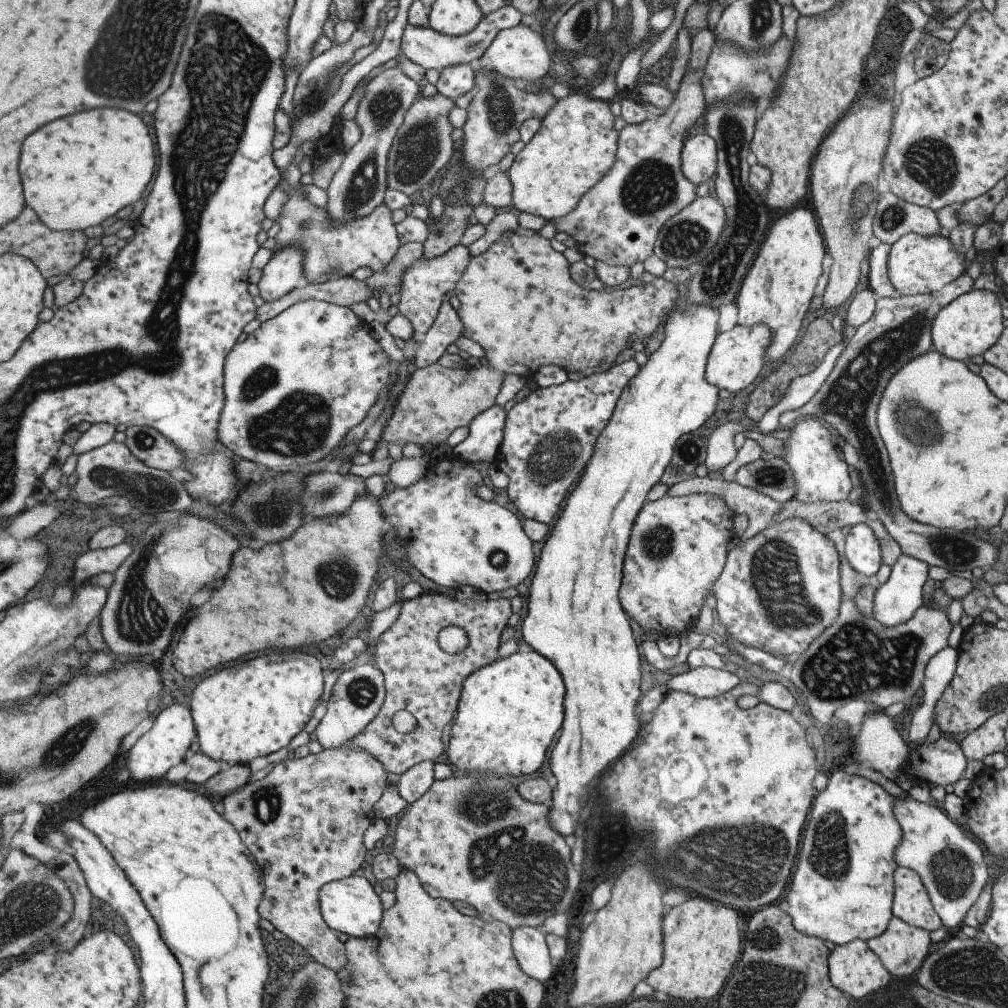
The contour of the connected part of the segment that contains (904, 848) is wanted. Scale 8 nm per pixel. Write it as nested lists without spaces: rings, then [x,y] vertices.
[[[911,796],[907,800],[895,798],[893,816],[903,832],[903,838],[893,852],[897,868],[913,870],[921,878],[931,906],[947,930],[963,926],[963,916],[977,902],[983,886],[993,876],[985,866],[979,842],[973,840],[973,836],[967,836],[955,822],[949,820],[947,814],[943,814],[931,802],[923,804]]]

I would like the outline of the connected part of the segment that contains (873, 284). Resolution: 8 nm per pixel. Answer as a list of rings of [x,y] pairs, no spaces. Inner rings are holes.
[[[879,244],[867,258],[867,262],[869,262],[867,284],[869,284],[869,290],[873,292],[875,300],[879,300],[879,298],[893,300],[893,294],[895,294],[895,288],[887,276],[887,258],[889,258],[887,254],[889,254],[889,250],[891,250],[891,244]]]

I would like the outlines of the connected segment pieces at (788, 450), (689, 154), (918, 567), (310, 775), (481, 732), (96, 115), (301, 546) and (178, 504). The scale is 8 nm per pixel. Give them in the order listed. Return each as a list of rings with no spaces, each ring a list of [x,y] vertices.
[[[801,420],[791,432],[791,438],[785,442],[785,462],[795,474],[795,496],[793,500],[801,504],[823,504],[823,502],[845,502],[851,492],[851,480],[847,474],[847,464],[837,458],[841,452],[835,448],[829,432],[817,420]]]
[[[707,134],[685,138],[681,148],[681,172],[695,186],[705,184],[717,170],[717,144]]]
[[[901,556],[897,564],[893,564],[891,574],[883,576],[883,584],[873,598],[873,618],[881,622],[885,628],[895,628],[913,618],[915,610],[923,606],[923,586],[927,582],[927,564],[909,556]]]
[[[343,746],[337,750],[323,750],[321,754],[309,754],[307,758],[283,760],[265,780],[247,784],[243,790],[221,800],[225,818],[239,830],[265,876],[267,892],[261,904],[261,916],[267,918],[275,930],[283,932],[289,942],[297,942],[315,962],[335,972],[343,972],[351,964],[351,956],[347,944],[337,938],[337,930],[333,930],[323,916],[321,890],[331,882],[351,878],[353,872],[363,866],[367,858],[363,836],[373,824],[371,814],[375,814],[375,804],[385,796],[387,786],[389,770],[379,758],[371,752],[357,752]]]
[[[515,652],[509,658],[501,658],[495,664],[489,664],[467,678],[463,686],[463,696],[459,702],[459,712],[451,730],[449,742],[449,760],[465,774],[483,774],[497,778],[529,776],[535,774],[547,760],[547,754],[555,742],[555,732],[561,726],[563,718],[563,682],[555,664],[543,654]]]
[[[97,108],[55,120],[23,144],[21,176],[31,206],[55,232],[87,232],[147,194],[155,178],[155,142],[145,122],[127,110]]]
[[[367,494],[365,498],[357,500],[357,504],[351,508],[351,512],[347,512],[345,516],[333,516],[333,518],[325,518],[325,520],[311,520],[307,524],[303,524],[289,540],[283,540],[279,544],[269,544],[261,550],[253,550],[253,548],[241,548],[237,554],[235,554],[235,560],[233,560],[233,566],[231,566],[231,572],[229,576],[225,578],[223,586],[219,590],[213,592],[209,604],[205,606],[209,612],[197,612],[191,622],[187,624],[185,632],[183,632],[183,638],[179,640],[177,644],[177,650],[173,652],[175,654],[175,668],[183,674],[183,676],[201,676],[209,670],[215,670],[223,664],[231,664],[247,654],[255,654],[259,650],[265,650],[265,648],[303,648],[307,644],[317,644],[317,642],[323,642],[331,636],[335,636],[339,630],[343,630],[345,626],[349,626],[357,616],[359,612],[363,610],[363,606],[367,604],[367,598],[369,598],[369,592],[375,584],[375,574],[379,570],[379,558],[381,558],[381,548],[383,548],[383,534],[387,532],[387,518],[381,510],[381,504],[379,504],[379,498],[373,498],[371,494]]]
[[[111,442],[107,446],[101,446],[91,452],[83,452],[77,456],[75,464],[77,482],[73,486],[73,492],[77,494],[77,502],[81,504],[95,504],[99,500],[111,498],[111,496],[123,496],[123,502],[129,502],[133,510],[139,510],[139,514],[157,516],[161,512],[187,512],[193,504],[193,498],[185,484],[175,480],[169,472],[151,468],[147,462],[135,456],[131,446],[125,442]]]

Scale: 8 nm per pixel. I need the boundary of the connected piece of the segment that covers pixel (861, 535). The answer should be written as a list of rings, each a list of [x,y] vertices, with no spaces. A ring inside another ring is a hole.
[[[857,524],[847,532],[845,558],[849,562],[849,570],[855,574],[871,576],[881,568],[881,546],[867,524]]]

